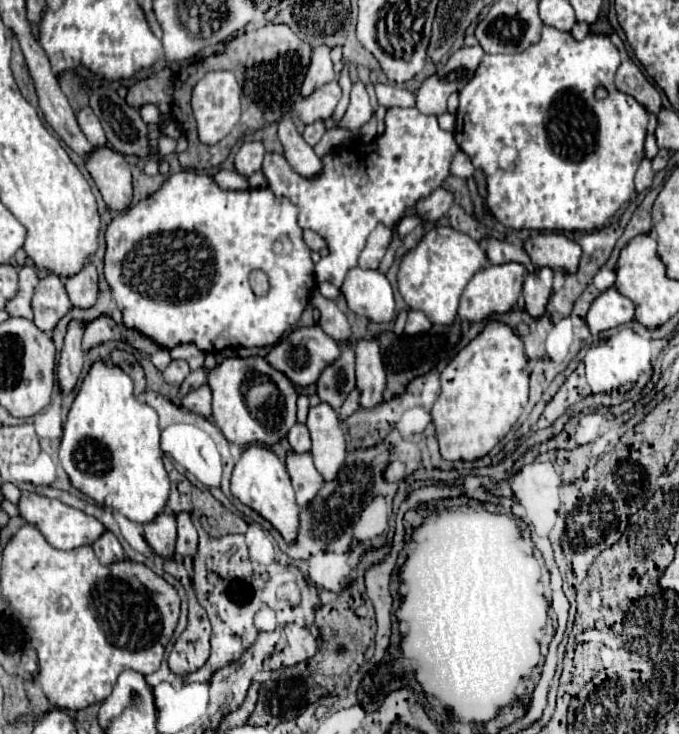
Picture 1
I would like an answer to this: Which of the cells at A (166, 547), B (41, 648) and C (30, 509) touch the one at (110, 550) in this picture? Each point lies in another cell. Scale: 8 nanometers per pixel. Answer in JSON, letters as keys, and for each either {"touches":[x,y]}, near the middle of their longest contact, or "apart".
{"A":"apart","B":{"touches":[100,560]},"C":{"touches":[98,537]}}

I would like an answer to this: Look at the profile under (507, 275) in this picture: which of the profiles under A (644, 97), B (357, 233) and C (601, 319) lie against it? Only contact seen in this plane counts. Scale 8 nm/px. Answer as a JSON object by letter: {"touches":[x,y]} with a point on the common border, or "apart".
{"A":"apart","B":"apart","C":"apart"}

